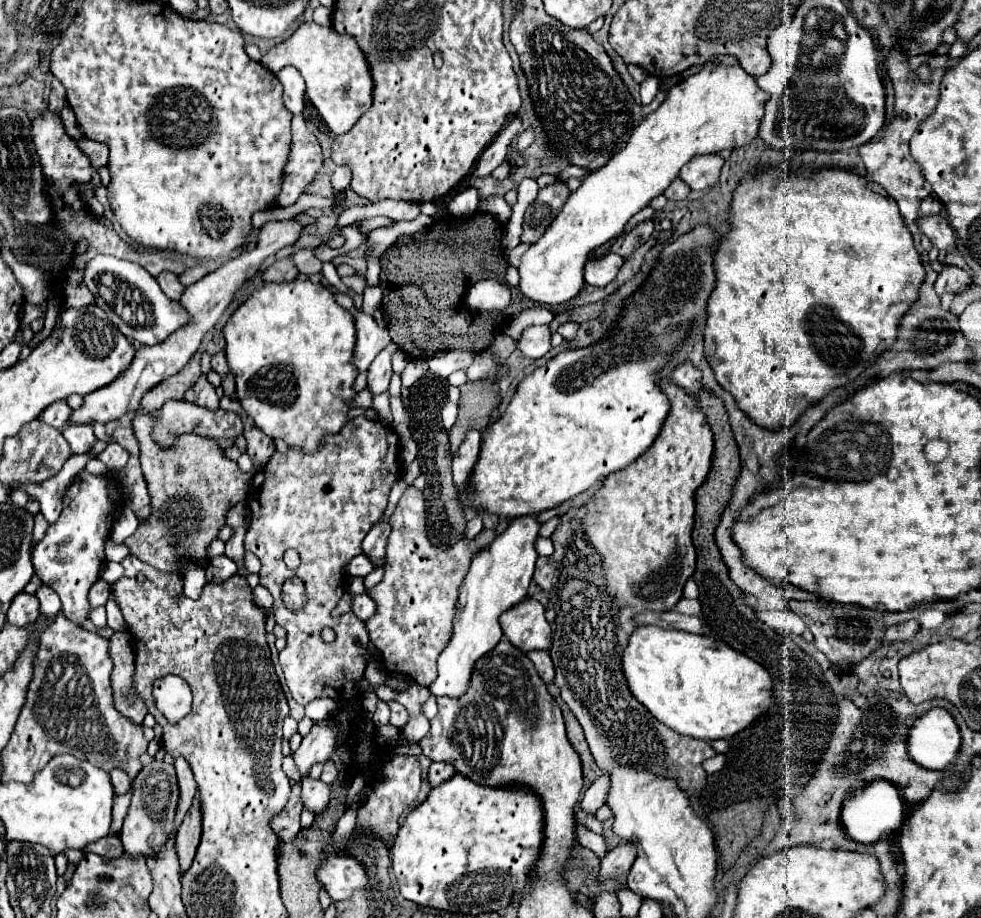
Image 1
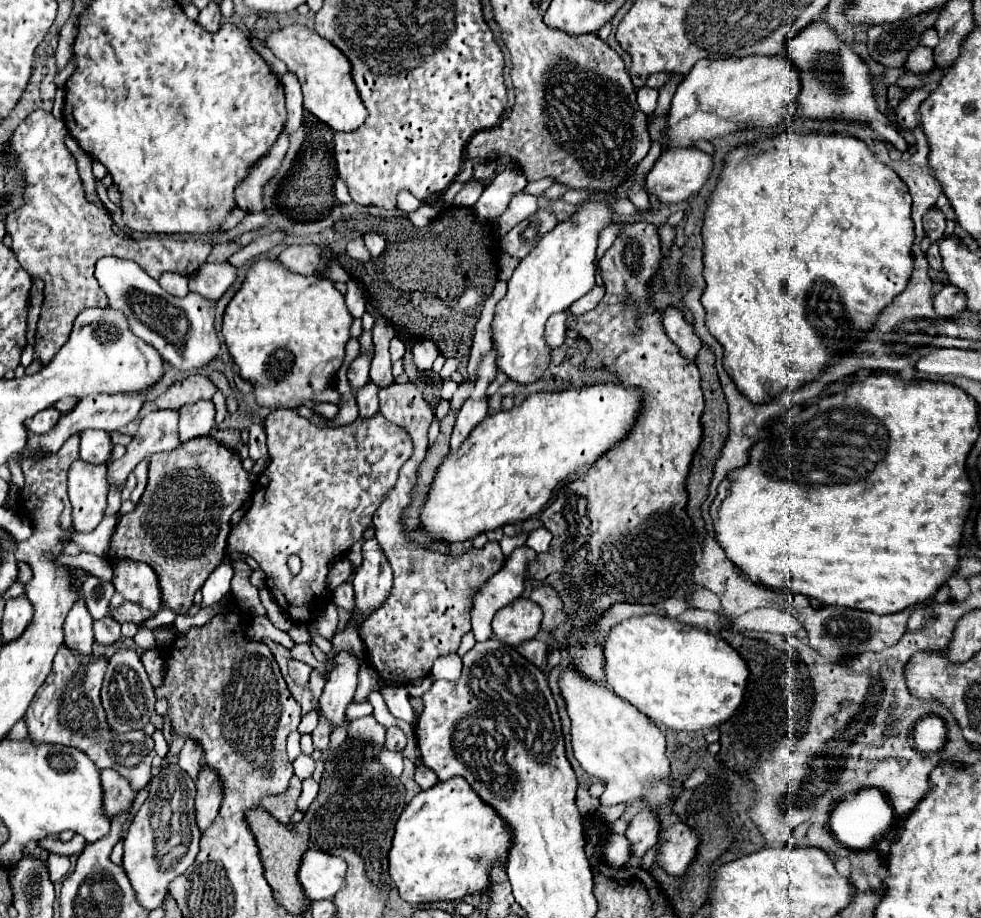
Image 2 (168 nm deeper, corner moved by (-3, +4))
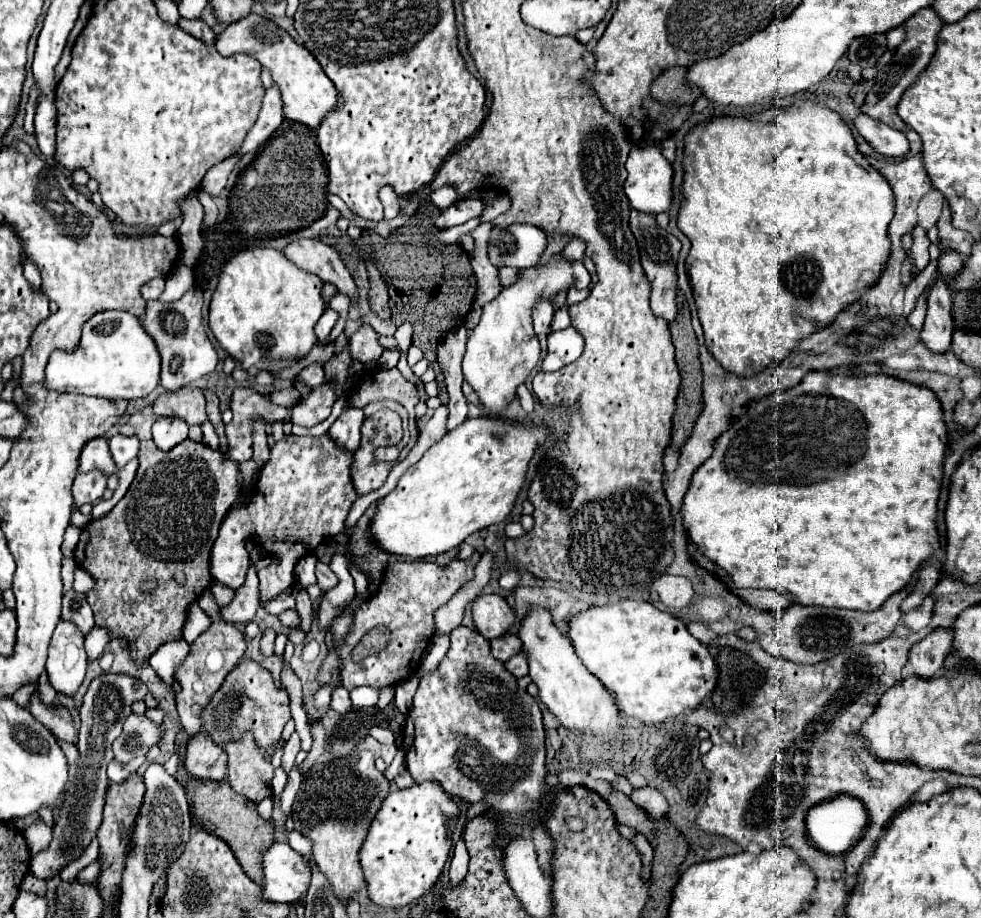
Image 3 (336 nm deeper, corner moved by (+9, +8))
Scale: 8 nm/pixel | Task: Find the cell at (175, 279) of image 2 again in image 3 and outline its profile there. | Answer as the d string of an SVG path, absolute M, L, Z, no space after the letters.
M158 277L158 279L154 279L154 281L148 281L148 283L140 289L140 293L142 293L142 297L144 297L146 301L158 299L158 297L162 295L162 291L164 291L164 279L162 279L162 277Z

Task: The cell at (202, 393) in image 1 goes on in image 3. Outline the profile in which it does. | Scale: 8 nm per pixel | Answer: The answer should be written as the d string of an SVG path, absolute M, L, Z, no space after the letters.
M158 417L158 421L152 425L152 441L162 451L170 451L186 437L188 437L188 425L186 421L180 421L176 417Z

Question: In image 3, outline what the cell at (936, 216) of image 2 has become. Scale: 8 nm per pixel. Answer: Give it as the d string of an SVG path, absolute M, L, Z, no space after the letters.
M916 227L914 231L912 231L912 237L914 237L914 245L912 245L912 249L910 249L910 259L912 259L912 277L916 277L926 265L928 265L928 245L930 245L930 241L928 241L928 237L926 237L926 231L924 229L920 229L920 227Z

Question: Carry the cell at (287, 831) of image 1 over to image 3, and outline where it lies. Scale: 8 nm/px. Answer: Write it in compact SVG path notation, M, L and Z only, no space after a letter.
M246 731L240 741L226 743L228 753L228 783L232 789L250 801L262 801L272 795L274 767L266 761L254 743L252 731Z

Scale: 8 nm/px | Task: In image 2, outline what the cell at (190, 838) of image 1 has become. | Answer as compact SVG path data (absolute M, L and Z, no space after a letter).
M204 765L196 781L196 803L194 803L196 823L202 833L210 827L210 823L214 823L214 817L218 815L220 809L220 801L222 801L220 781L216 773Z

